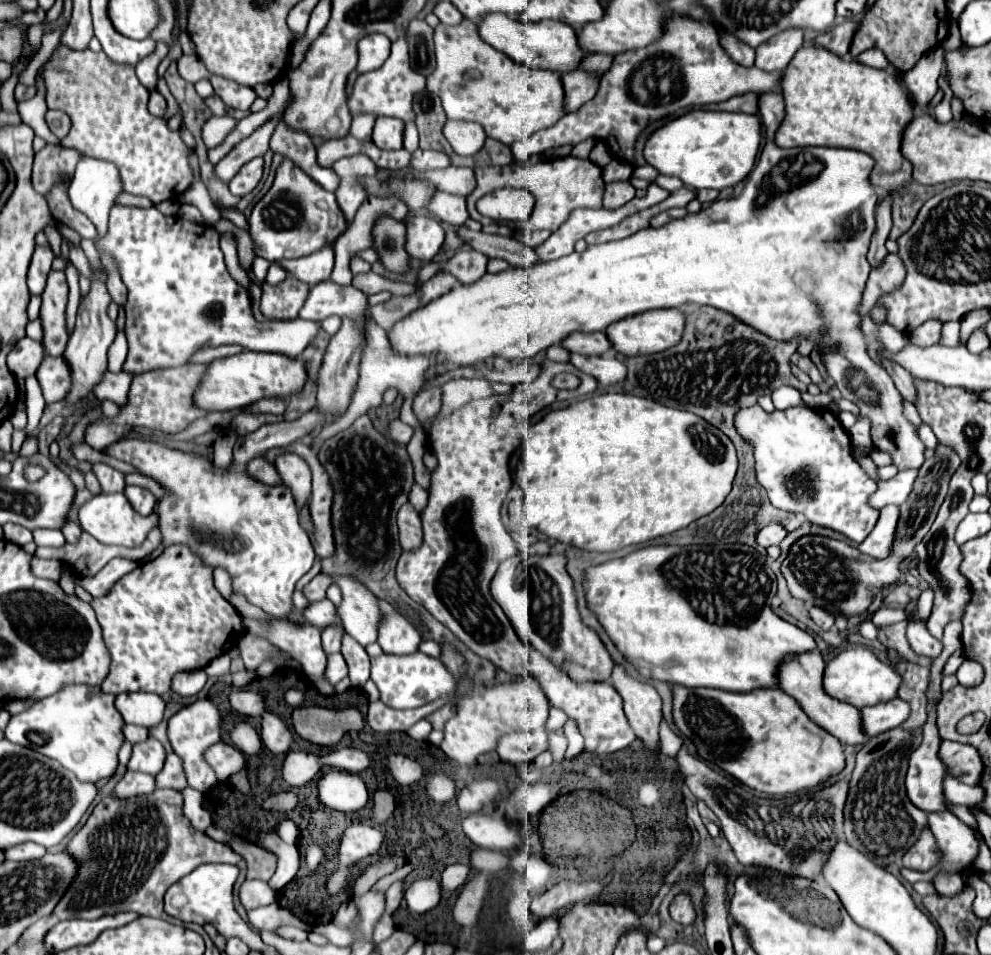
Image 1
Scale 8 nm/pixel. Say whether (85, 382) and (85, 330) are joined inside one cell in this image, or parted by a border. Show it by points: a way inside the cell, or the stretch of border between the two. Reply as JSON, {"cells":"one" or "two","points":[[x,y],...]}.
{"cells":"one","points":[[90,378],[84,365]]}

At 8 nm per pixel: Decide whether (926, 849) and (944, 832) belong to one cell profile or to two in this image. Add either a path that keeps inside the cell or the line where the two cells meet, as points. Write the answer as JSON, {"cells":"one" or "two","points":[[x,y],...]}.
{"cells":"two","points":[[901,864],[911,870],[928,873],[928,871],[935,869],[935,866],[940,863],[939,847],[931,829],[928,829]]}

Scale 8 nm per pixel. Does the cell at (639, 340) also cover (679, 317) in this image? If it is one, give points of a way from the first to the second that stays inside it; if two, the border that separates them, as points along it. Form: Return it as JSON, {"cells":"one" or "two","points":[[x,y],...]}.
{"cells":"one","points":[[660,327]]}

